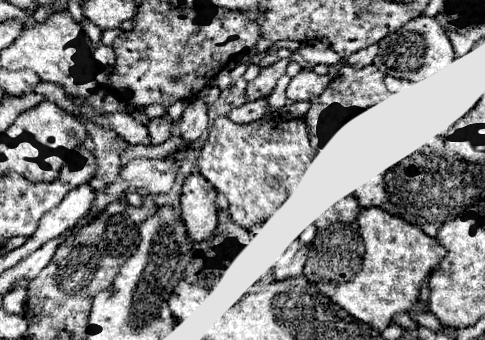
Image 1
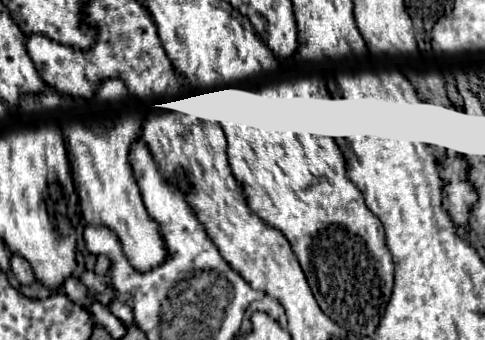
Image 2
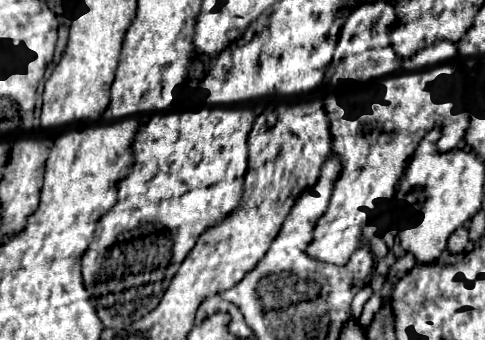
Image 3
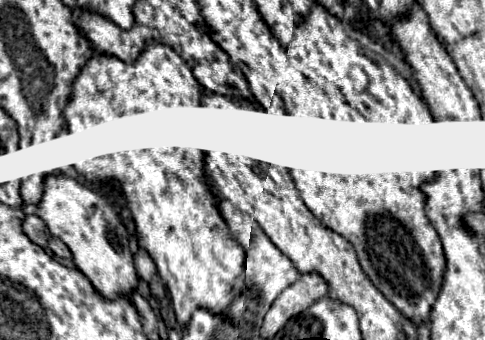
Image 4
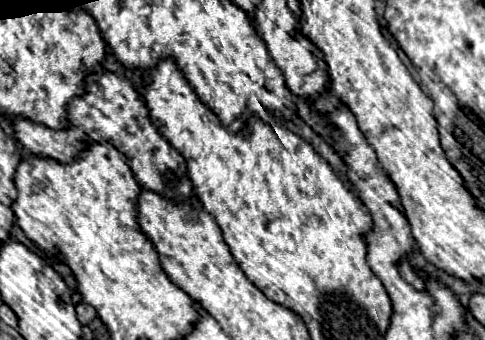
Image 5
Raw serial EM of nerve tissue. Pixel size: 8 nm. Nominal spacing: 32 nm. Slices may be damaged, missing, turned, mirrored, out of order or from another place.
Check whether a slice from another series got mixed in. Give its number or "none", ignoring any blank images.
1

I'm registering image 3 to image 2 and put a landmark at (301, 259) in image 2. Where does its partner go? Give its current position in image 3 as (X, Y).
(183, 254)

